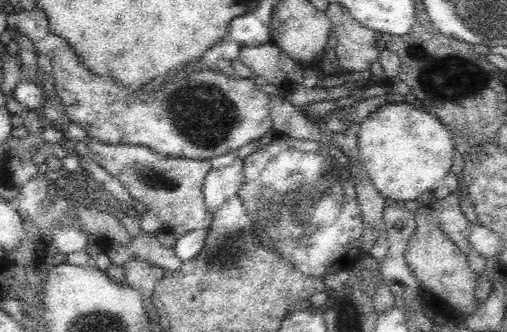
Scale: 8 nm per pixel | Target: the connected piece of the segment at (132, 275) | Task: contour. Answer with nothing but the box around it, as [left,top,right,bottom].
[123,258,166,305]

